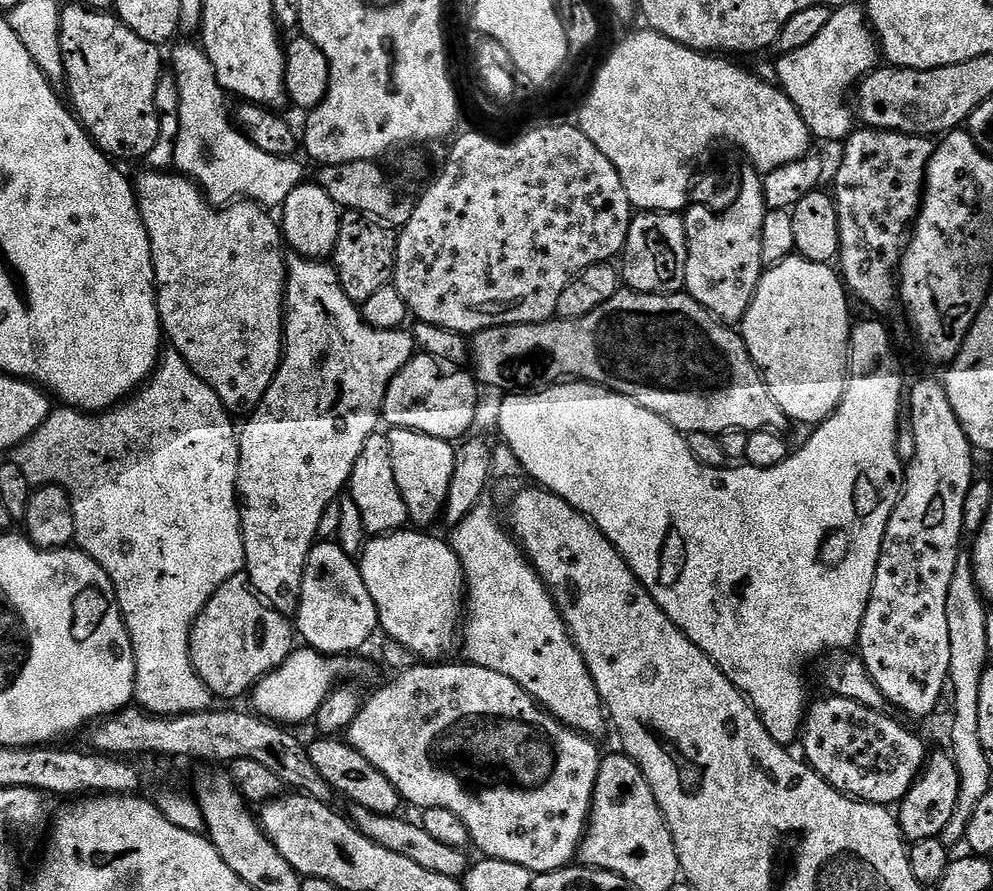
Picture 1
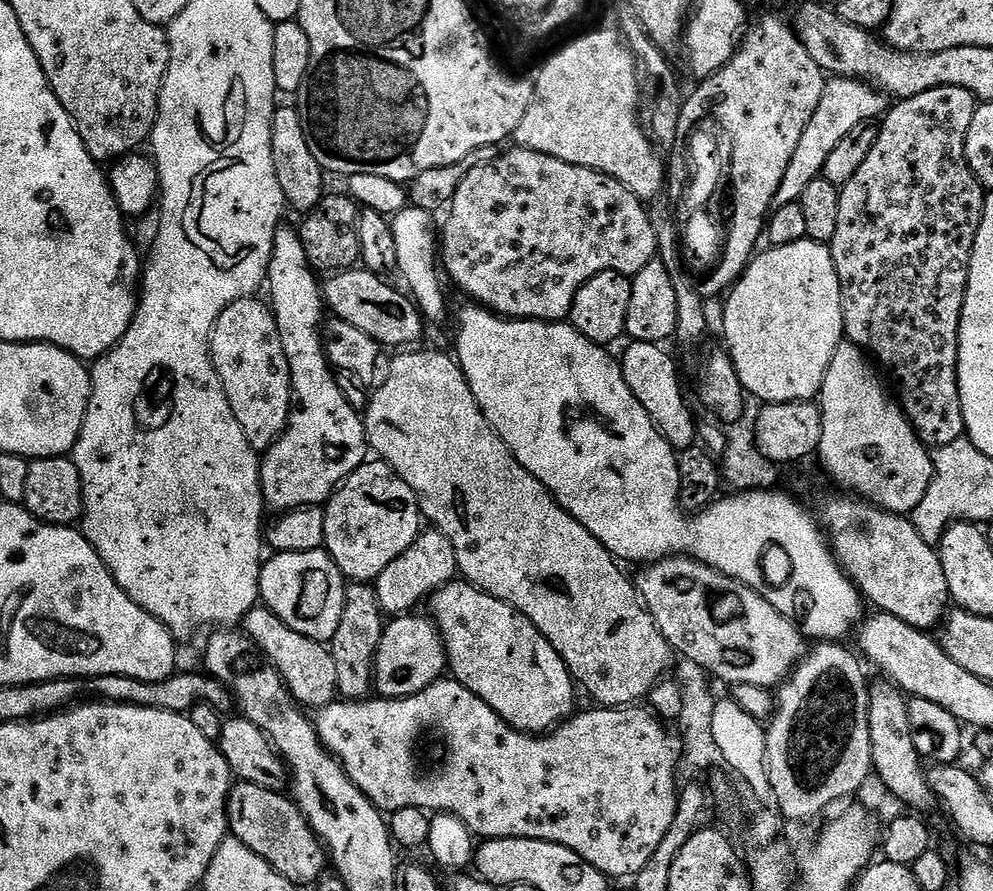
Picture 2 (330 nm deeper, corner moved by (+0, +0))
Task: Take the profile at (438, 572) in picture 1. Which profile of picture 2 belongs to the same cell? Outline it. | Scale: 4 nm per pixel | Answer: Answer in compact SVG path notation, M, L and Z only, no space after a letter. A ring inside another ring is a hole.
M457 578L451 584L439 588L430 598L431 604L430 619L440 631L440 639L444 641L446 664L451 675L462 686L466 686L466 690L478 694L478 698L482 698L482 702L486 702L486 706L490 706L490 710L494 710L494 714L502 717L511 728L543 734L573 715L572 703L576 700L577 689L572 675L554 646L550 646L550 642L536 629L534 622L530 622L530 618L526 618L506 601L486 594L463 578Z

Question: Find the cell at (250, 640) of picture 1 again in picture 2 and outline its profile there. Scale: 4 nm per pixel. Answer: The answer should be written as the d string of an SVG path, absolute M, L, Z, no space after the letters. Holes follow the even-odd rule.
M267 606L254 607L245 614L242 632L264 653L268 663L275 666L297 704L315 710L337 699L338 666L334 666L332 653L325 645L298 634L298 630L290 630L290 626L286 626L286 622Z

